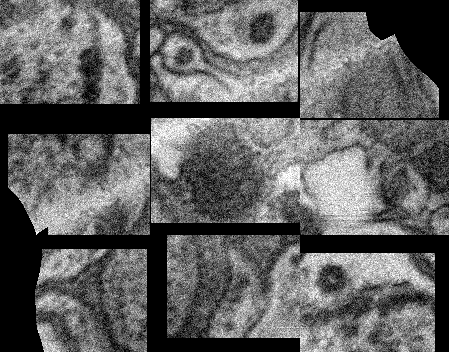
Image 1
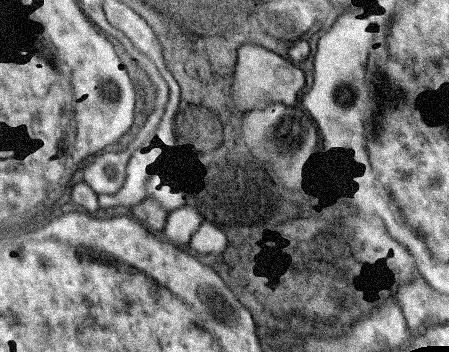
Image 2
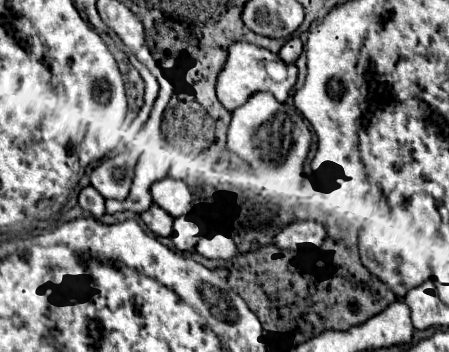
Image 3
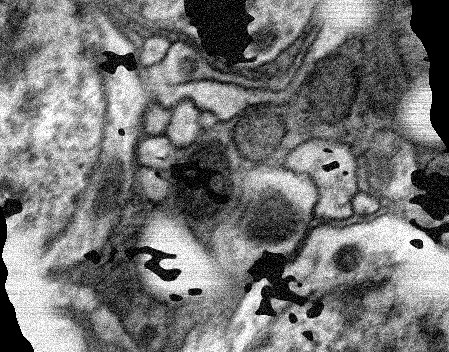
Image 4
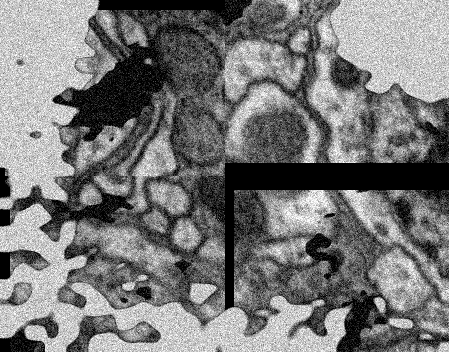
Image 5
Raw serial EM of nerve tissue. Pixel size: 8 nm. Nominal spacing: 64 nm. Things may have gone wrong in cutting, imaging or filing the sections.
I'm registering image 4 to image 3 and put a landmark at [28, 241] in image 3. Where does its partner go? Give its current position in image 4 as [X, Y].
[96, 6]

